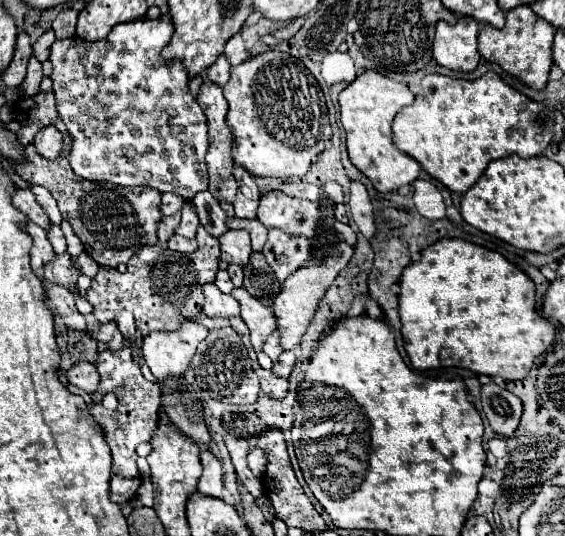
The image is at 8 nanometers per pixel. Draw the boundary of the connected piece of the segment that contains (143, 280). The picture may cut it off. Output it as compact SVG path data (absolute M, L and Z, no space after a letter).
M200 226L196 242L198 248L192 254L150 246L152 252L146 250L150 256L142 256L142 252L134 254L128 260L128 270L124 274L114 268L100 268L86 292L86 300L94 306L94 316L98 322L112 322L118 312L126 310L134 314L136 328L142 332L142 336L148 336L152 330L178 330L184 322L192 322L202 312L202 286L214 282L220 262L218 238L210 236Z

